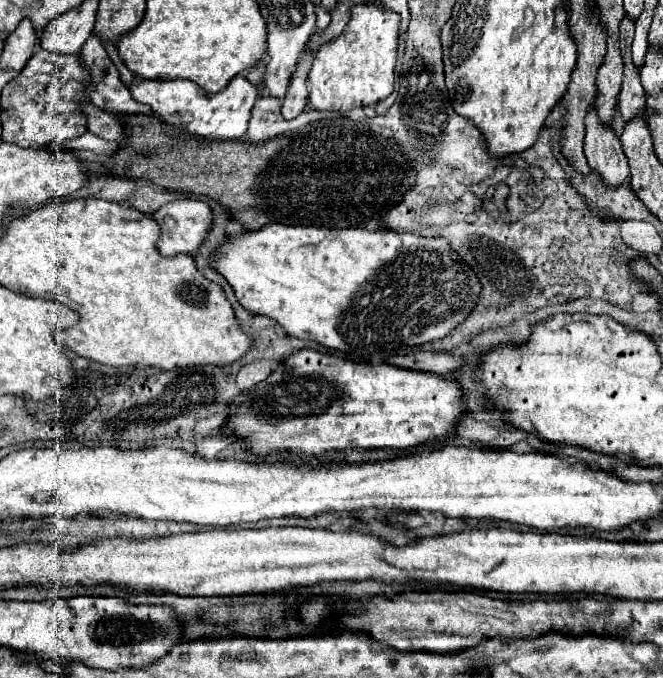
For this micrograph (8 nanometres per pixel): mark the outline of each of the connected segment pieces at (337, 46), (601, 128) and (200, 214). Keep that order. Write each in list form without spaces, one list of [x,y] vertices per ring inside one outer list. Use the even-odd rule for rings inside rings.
[[[355,5],[351,11],[351,19],[341,33],[339,39],[333,43],[327,43],[319,49],[315,55],[313,67],[309,71],[307,83],[309,83],[309,101],[313,109],[317,111],[351,111],[355,107],[367,107],[375,105],[381,99],[389,97],[393,93],[393,69],[397,59],[397,37],[399,37],[399,21],[395,13],[389,13],[387,9],[381,9],[377,5]]]
[[[595,107],[589,109],[585,125],[585,157],[589,161],[589,167],[597,171],[607,185],[615,187],[627,183],[629,165],[613,127],[599,121]]]
[[[181,199],[173,201],[169,205],[163,205],[159,211],[153,213],[153,219],[161,227],[161,239],[159,239],[159,253],[163,257],[177,257],[177,255],[191,255],[195,257],[201,249],[201,245],[207,241],[209,231],[213,227],[213,211],[205,201],[193,201],[193,199]]]

